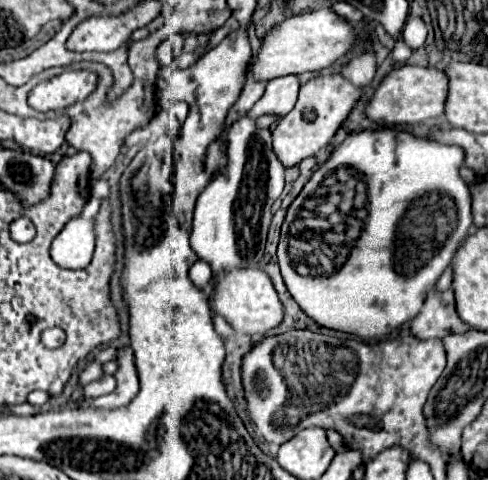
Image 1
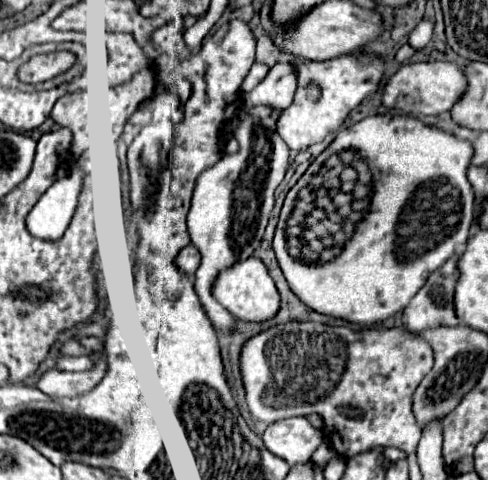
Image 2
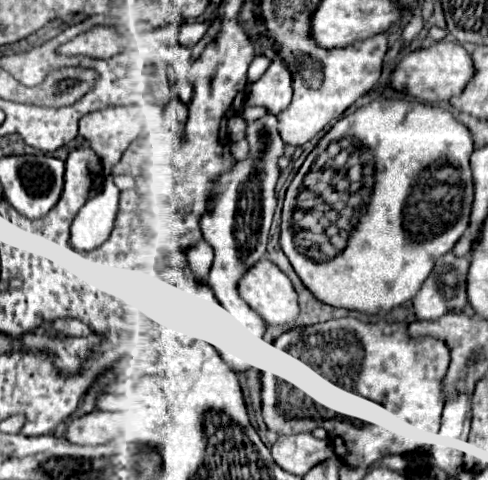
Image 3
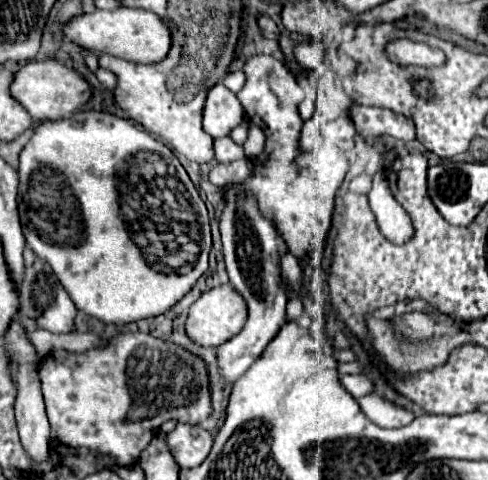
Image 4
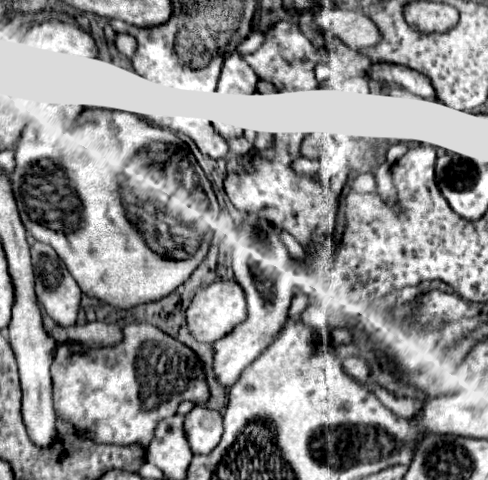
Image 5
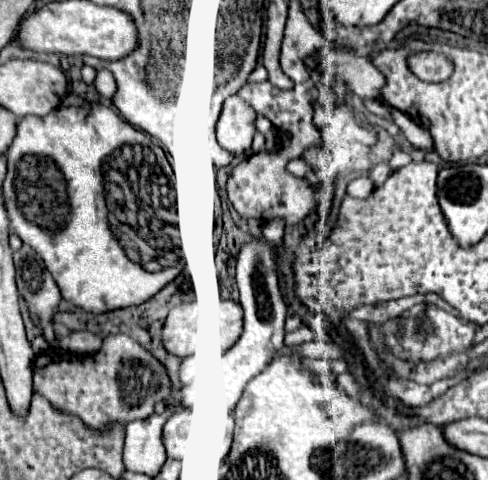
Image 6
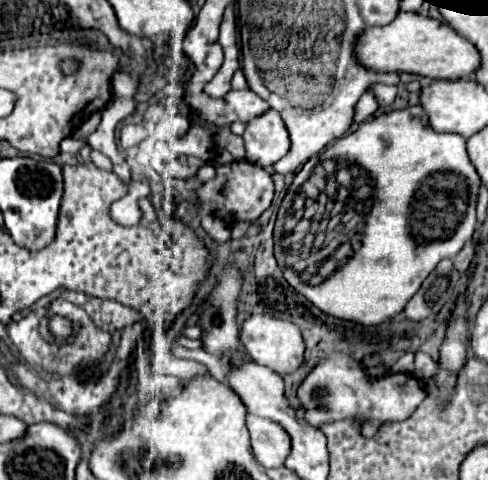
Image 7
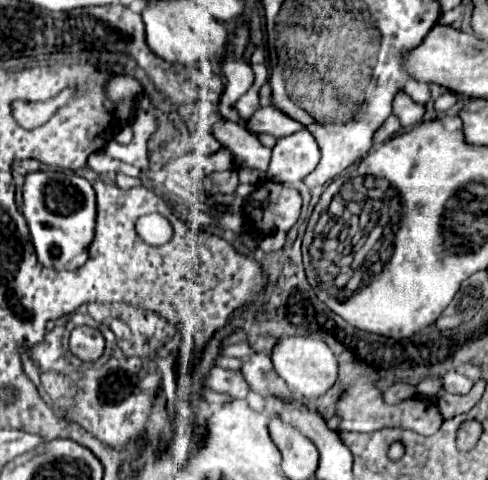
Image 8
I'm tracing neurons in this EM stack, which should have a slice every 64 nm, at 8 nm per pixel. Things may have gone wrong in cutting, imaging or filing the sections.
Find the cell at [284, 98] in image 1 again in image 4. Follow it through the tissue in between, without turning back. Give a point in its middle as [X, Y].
[222, 112]

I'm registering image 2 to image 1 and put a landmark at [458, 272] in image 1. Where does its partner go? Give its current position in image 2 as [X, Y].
[456, 268]

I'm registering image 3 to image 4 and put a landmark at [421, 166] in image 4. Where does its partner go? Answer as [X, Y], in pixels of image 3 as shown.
[72, 161]

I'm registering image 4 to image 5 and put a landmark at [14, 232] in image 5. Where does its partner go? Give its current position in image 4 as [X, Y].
[11, 238]

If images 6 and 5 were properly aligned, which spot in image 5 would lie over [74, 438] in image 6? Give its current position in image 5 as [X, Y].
[94, 441]

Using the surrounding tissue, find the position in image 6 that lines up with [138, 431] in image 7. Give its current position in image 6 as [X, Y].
[347, 429]

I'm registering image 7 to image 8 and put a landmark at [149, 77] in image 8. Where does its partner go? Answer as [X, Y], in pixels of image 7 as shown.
[119, 62]

